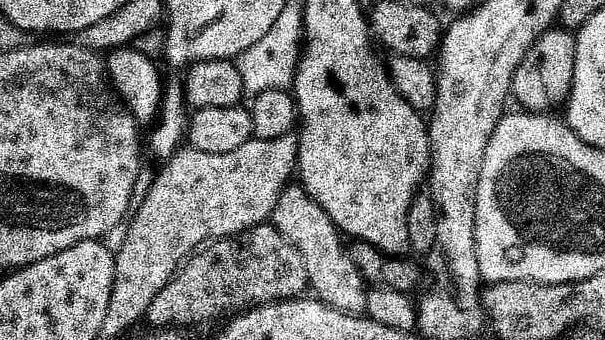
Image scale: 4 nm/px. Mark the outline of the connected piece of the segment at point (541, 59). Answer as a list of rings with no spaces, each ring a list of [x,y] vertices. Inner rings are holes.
[[[552,27],[533,43],[524,61],[517,67],[511,92],[528,114],[550,114],[570,94],[575,74],[575,43],[577,37],[566,27]]]

